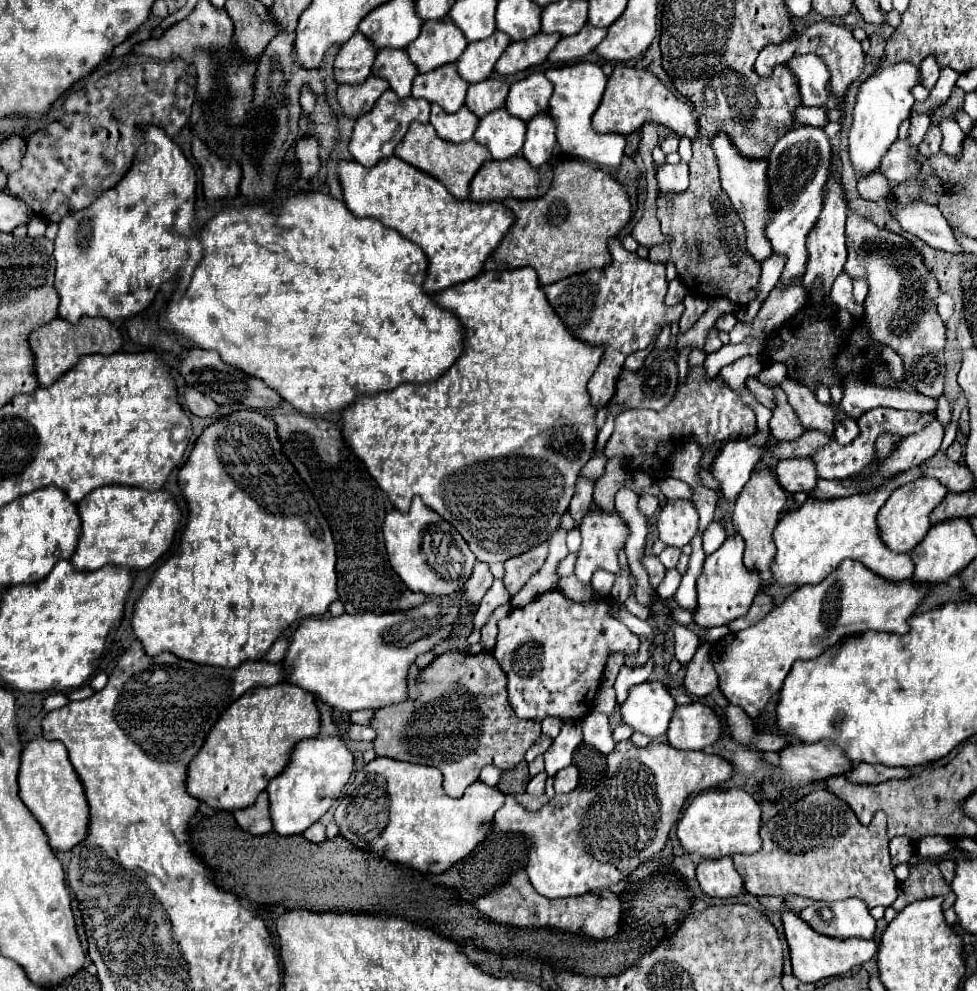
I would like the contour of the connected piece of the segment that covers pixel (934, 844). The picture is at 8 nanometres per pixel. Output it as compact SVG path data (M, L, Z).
M923 837L917 841L917 855L943 857L953 849L953 841L947 837Z

